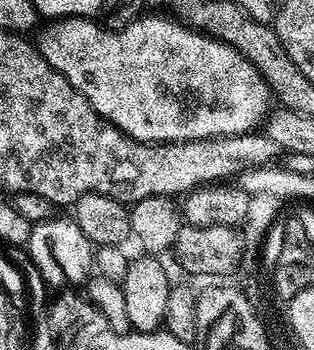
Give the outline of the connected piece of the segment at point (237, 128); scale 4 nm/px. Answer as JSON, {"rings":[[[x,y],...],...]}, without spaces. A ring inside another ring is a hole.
{"rings":[[[88,16],[78,18],[57,18],[47,23],[48,27],[40,34],[40,42],[38,41],[38,49],[40,54],[51,66],[56,69],[59,74],[66,76],[66,80],[70,80],[70,84],[78,92],[82,92],[82,96],[86,96],[86,100],[94,107],[99,114],[105,118],[110,124],[114,124],[122,133],[128,135],[129,138],[138,140],[139,142],[189,142],[190,140],[198,140],[199,138],[221,138],[222,136],[230,136],[231,134],[251,134],[257,129],[256,126],[265,119],[266,113],[269,111],[270,91],[268,86],[256,71],[254,66],[250,64],[250,60],[246,60],[246,56],[242,56],[234,48],[230,48],[224,42],[219,42],[217,38],[210,38],[206,34],[201,34],[179,21],[168,18],[148,18],[149,16],[141,16],[136,21],[131,22],[125,30],[106,30],[99,21],[93,20]]]}

